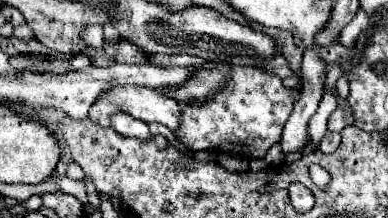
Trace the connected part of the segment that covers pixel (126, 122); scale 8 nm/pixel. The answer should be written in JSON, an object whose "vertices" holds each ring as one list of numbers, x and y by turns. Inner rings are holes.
{"vertices":[[115,112,111,116,111,128,117,134,125,136,125,138,139,138,139,140,145,140,145,142,155,142,159,148,167,146,167,138,165,136,153,136,145,122,137,120,133,116,127,116,123,112]]}

